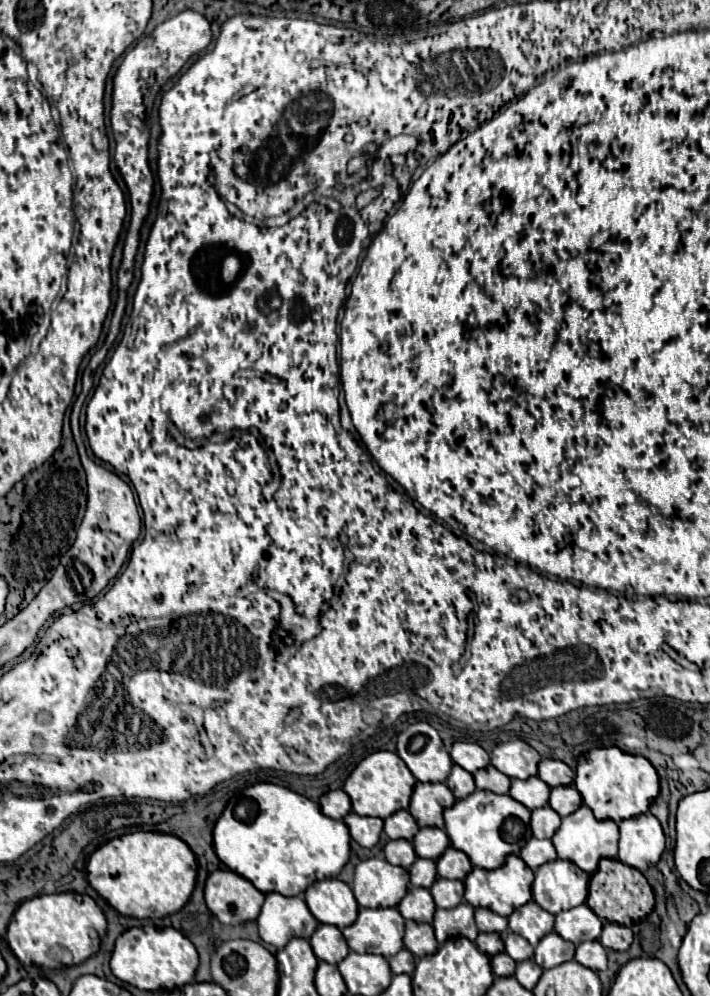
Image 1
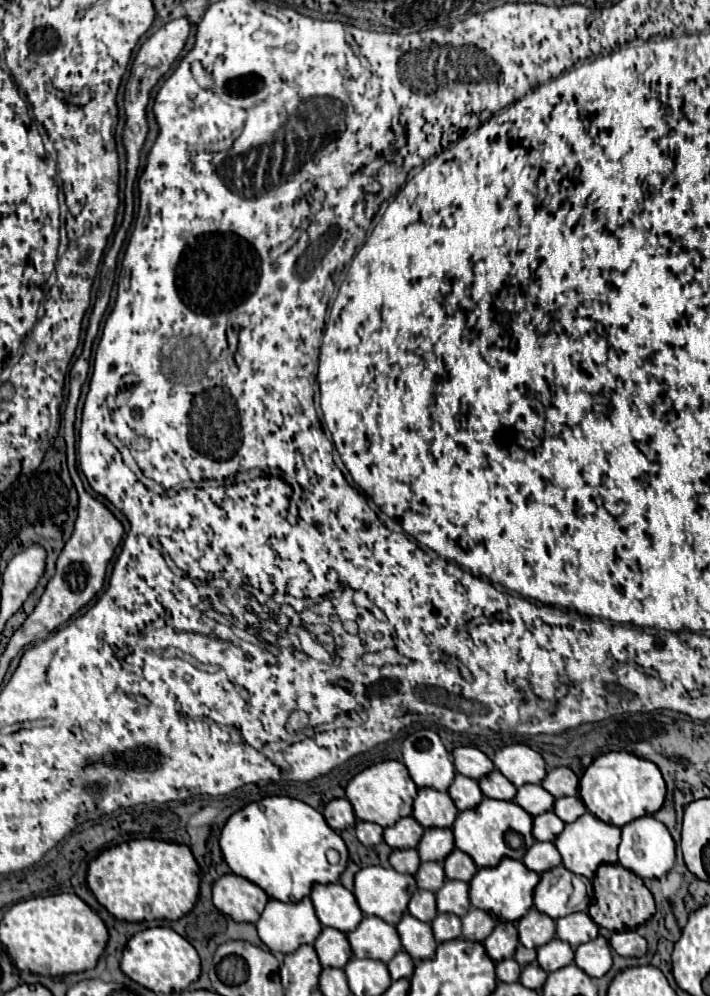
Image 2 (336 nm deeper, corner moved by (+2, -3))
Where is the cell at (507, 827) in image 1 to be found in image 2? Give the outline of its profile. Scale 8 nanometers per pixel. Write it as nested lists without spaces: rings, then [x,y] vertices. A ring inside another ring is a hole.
[[[484,799],[478,807],[462,811],[456,817],[456,823],[452,825],[456,847],[464,853],[468,853],[478,867],[492,867],[498,865],[504,857],[510,859],[522,859],[526,849],[532,847],[532,817],[516,803],[512,801],[498,801],[498,799]],[[506,833],[518,833],[522,837],[522,845],[518,849],[512,849],[506,841]]]

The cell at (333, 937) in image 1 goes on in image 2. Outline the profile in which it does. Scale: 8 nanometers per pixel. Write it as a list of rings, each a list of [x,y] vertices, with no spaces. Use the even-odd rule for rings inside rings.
[[[332,927],[322,929],[320,937],[314,943],[314,949],[322,967],[344,967],[352,957],[352,949],[348,945],[346,935]]]

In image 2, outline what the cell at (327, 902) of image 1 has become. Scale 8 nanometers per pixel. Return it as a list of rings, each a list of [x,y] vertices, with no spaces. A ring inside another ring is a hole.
[[[340,883],[330,885],[314,885],[312,903],[316,907],[316,915],[322,925],[338,929],[342,933],[350,933],[362,921],[362,911],[356,903],[352,891],[348,891]]]

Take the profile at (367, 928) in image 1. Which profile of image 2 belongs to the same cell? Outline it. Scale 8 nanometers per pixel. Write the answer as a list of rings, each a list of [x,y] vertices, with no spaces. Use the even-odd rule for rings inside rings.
[[[364,917],[360,925],[348,933],[350,947],[356,957],[368,957],[388,963],[400,949],[400,937],[394,925],[388,925],[380,917]]]

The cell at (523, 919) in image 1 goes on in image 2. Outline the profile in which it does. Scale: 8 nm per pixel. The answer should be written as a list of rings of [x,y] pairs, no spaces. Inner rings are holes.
[[[536,907],[528,911],[518,923],[518,933],[520,933],[520,943],[528,949],[542,947],[544,943],[554,939],[554,919],[550,919],[546,913],[540,913]]]

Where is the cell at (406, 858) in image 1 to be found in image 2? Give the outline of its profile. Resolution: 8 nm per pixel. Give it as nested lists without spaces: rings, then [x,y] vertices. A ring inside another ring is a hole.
[[[394,849],[390,855],[390,865],[398,873],[408,873],[414,875],[420,867],[420,857],[416,849]]]

